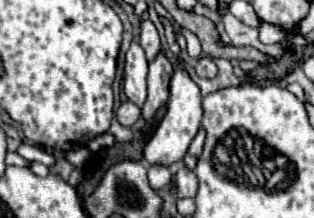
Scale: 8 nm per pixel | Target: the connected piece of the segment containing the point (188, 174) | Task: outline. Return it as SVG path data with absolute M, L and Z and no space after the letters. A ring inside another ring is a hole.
M183 166L173 180L177 184L177 198L185 198L185 196L193 198L197 194L197 176L193 170Z

